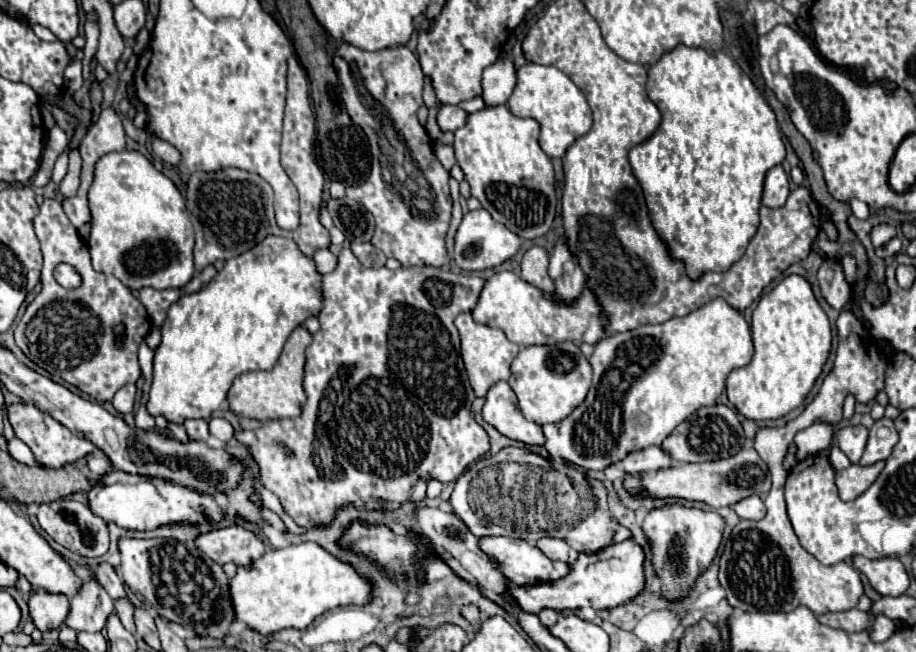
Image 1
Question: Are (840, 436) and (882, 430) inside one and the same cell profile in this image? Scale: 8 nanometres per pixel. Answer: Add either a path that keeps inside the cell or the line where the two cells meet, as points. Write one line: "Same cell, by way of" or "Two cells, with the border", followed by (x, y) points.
Two cells, with the border (858, 464), (860, 458), (863, 456), (863, 451), (865, 450), (868, 441), (869, 431)

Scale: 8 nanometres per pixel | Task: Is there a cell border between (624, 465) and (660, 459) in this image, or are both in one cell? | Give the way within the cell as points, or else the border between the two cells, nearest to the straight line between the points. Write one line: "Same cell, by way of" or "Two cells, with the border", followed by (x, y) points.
Same cell, by way of (631, 467)

